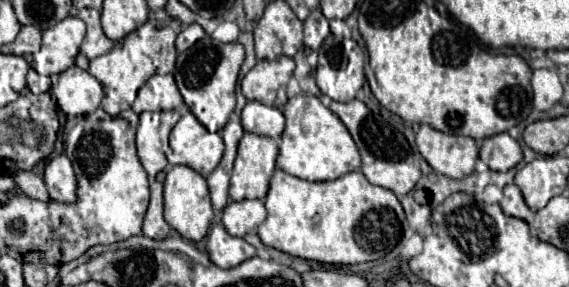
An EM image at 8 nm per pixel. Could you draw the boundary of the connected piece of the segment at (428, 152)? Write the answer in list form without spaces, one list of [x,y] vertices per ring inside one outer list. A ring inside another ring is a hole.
[[[422,124],[416,134],[416,144],[424,160],[448,178],[462,180],[474,172],[480,158],[480,148],[476,140],[456,134],[444,134],[428,124]]]

